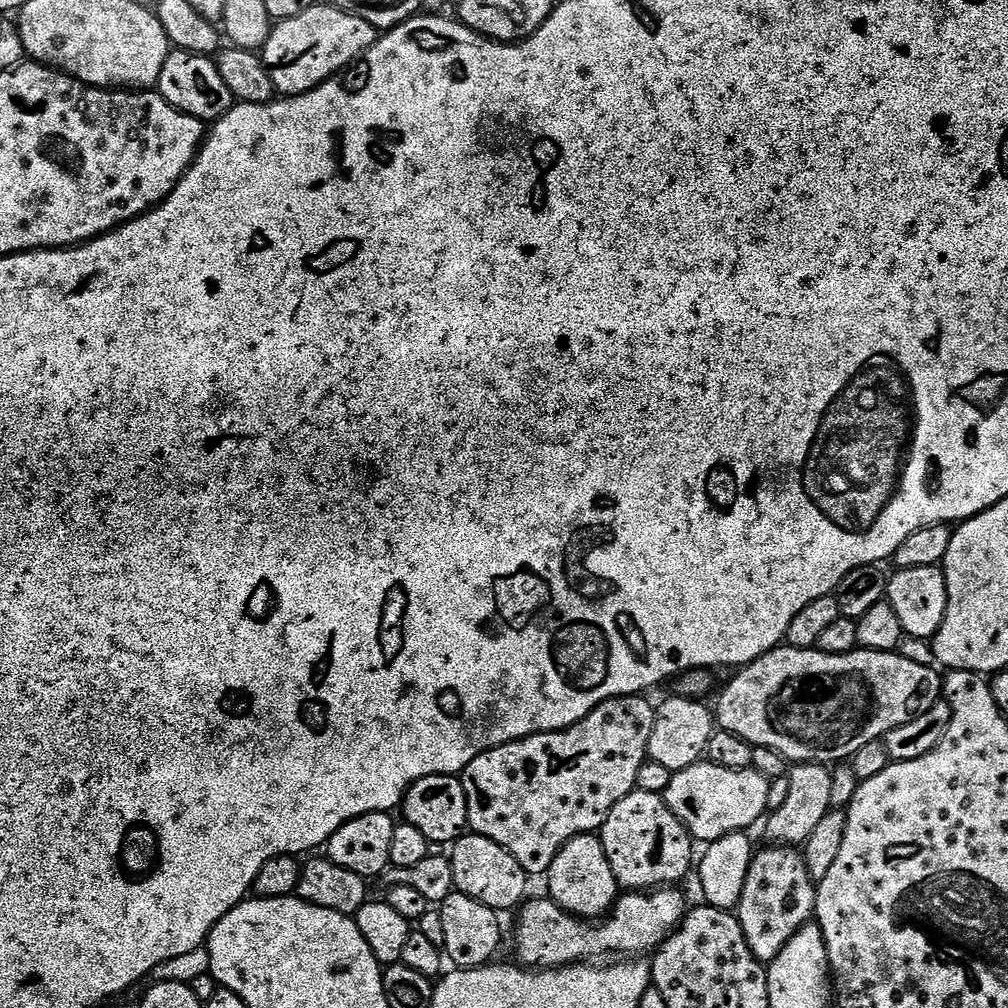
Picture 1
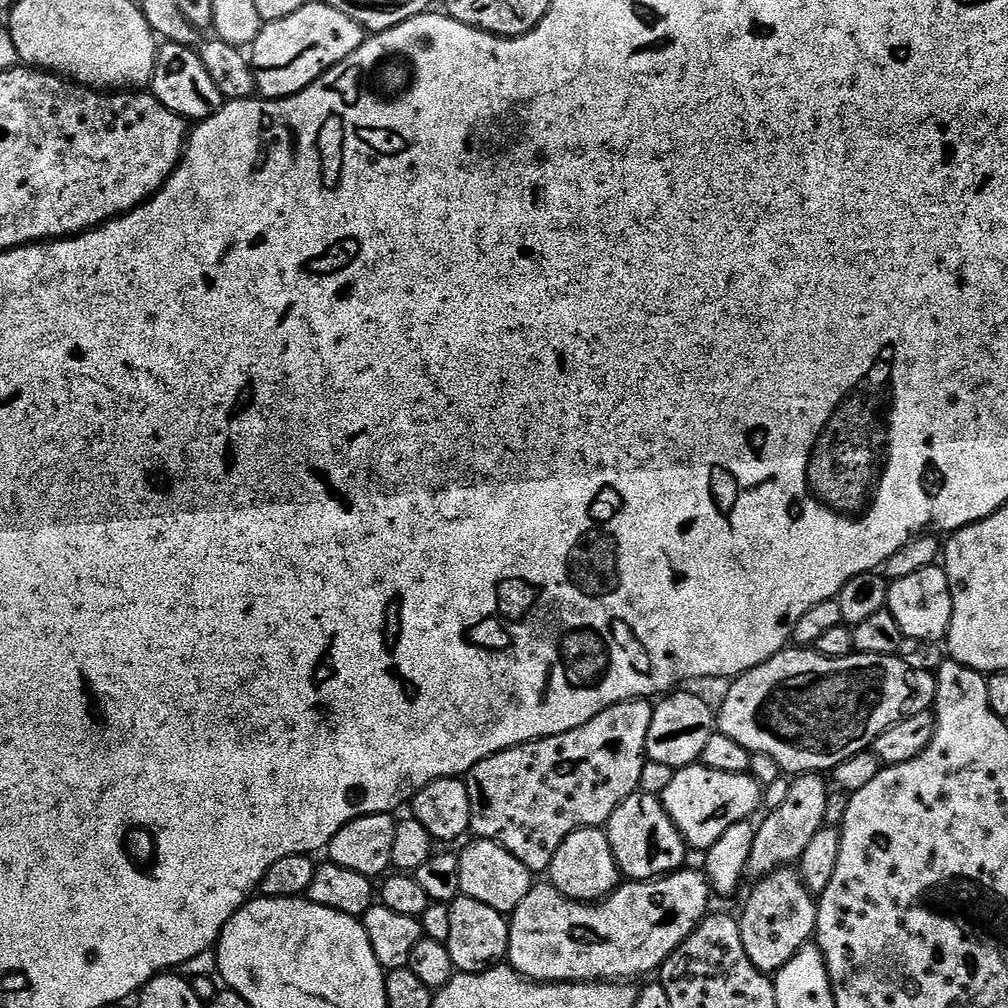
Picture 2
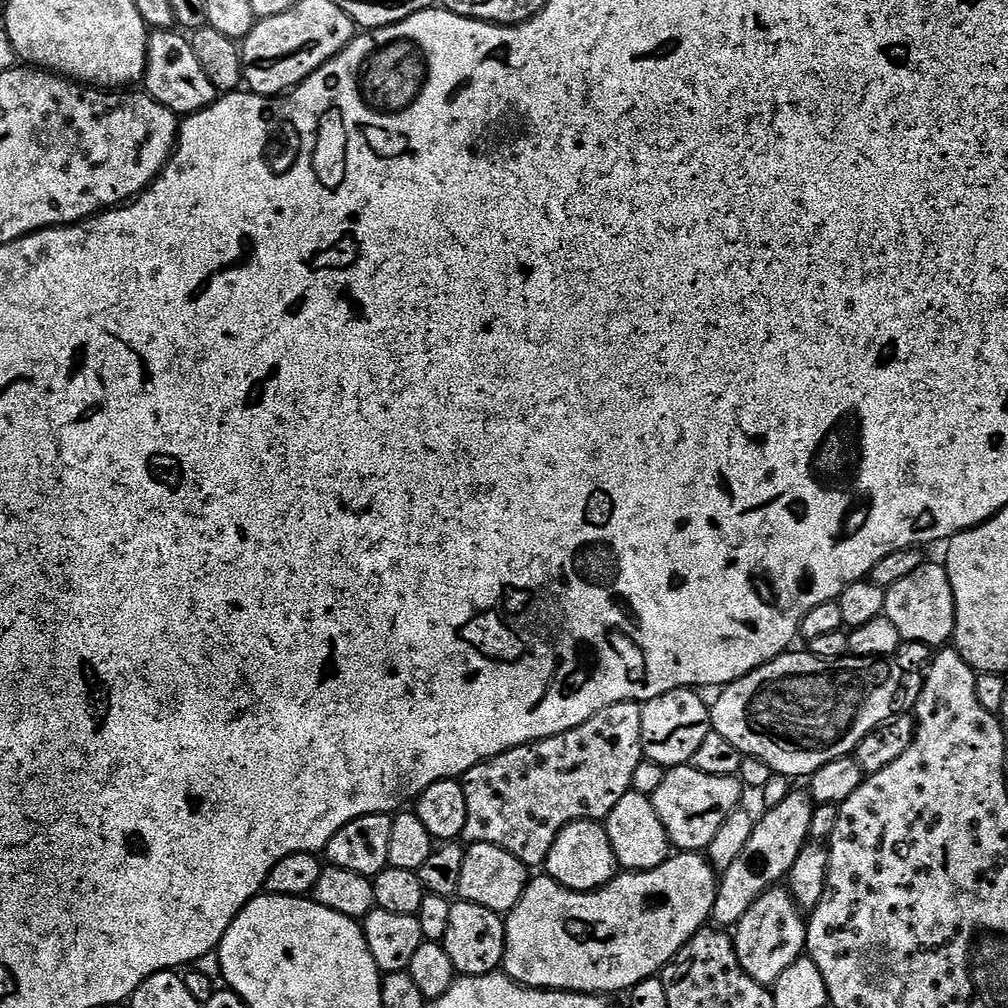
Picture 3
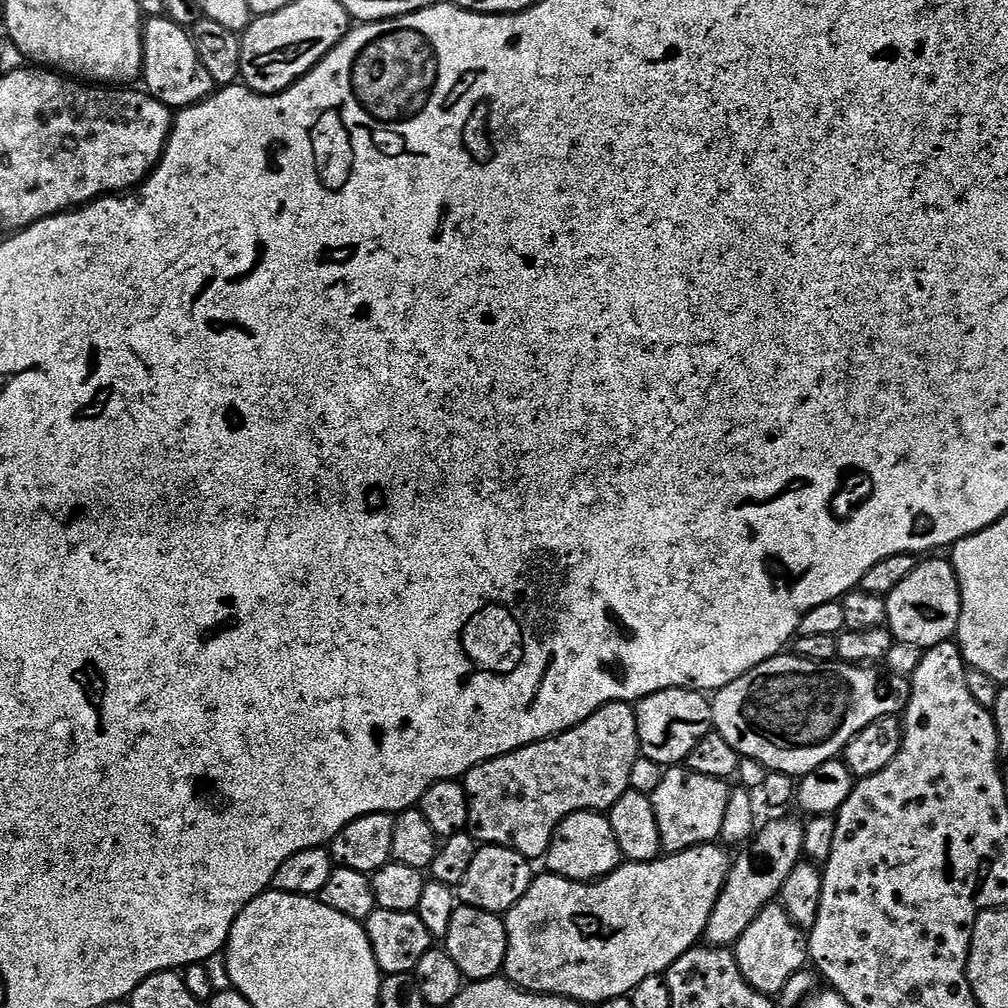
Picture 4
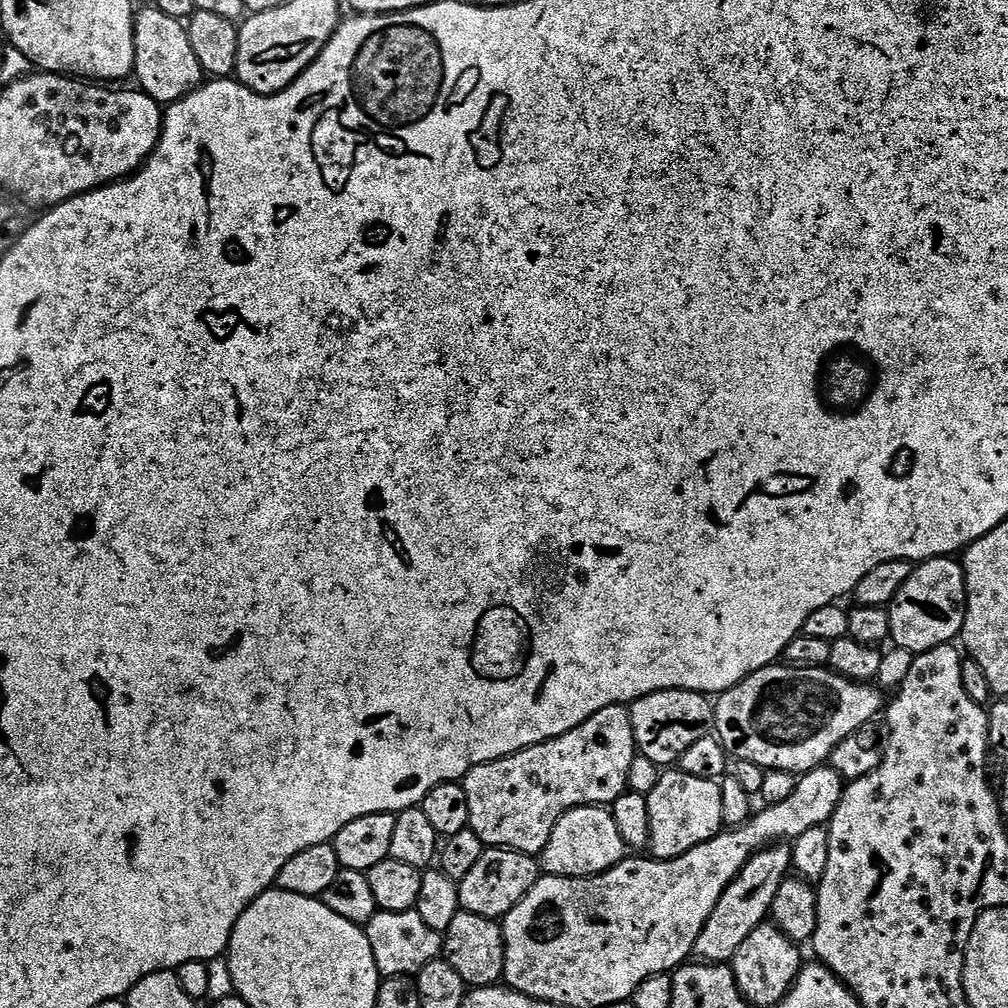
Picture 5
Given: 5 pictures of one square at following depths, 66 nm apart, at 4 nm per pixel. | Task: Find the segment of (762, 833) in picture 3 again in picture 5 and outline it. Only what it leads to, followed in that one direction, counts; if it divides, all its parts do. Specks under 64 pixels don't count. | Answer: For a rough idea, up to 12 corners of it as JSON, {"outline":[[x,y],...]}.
{"outline":[[791,843],[755,852],[698,934],[695,959],[731,961],[769,919]]}

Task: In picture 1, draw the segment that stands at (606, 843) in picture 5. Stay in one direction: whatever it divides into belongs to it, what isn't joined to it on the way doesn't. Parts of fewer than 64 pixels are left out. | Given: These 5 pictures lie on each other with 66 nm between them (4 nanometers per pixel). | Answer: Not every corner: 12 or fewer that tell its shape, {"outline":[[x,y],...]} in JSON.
{"outline":[[599,835],[548,867],[547,895],[577,918],[612,911],[618,885]]}

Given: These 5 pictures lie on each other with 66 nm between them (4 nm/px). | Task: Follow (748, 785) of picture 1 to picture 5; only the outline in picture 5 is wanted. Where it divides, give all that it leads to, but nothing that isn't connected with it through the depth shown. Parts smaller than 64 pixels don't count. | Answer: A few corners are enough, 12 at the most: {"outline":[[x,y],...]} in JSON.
{"outline":[[668,770],[647,797],[648,845],[673,860],[725,827],[715,780]]}

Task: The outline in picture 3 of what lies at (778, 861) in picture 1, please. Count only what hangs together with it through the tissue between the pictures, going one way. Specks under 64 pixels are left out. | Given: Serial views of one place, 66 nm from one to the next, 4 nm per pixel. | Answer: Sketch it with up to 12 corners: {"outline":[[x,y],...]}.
{"outline":[[767,888],[734,926],[742,970],[775,986],[805,955],[805,913]]}

